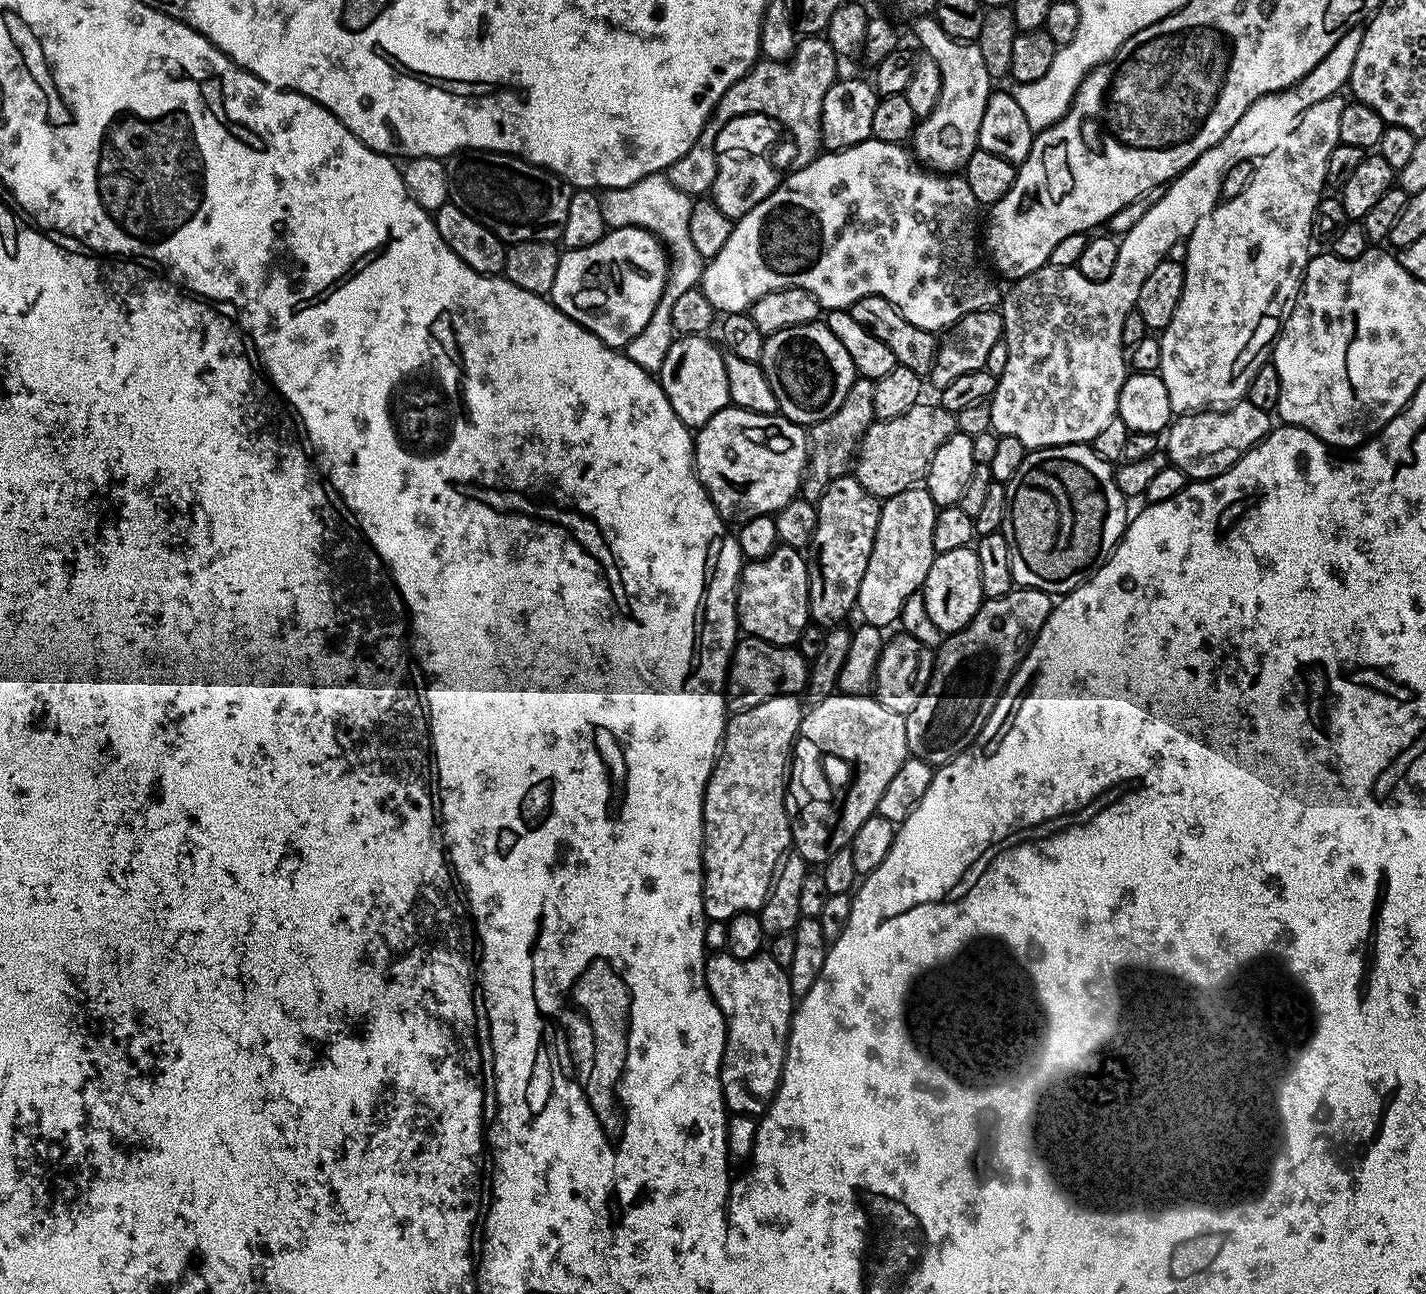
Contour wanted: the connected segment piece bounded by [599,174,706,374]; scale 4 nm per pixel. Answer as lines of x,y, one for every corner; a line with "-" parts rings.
664,174
647,176
630,186
605,188
599,193
599,197
602,218
606,218
609,228
638,226
650,230
664,245
670,257
668,281
650,322
646,322
646,330
642,330
638,338
634,338
622,349
624,355
630,358
630,362
634,362
634,366
642,366
642,370
656,374
659,373
662,362
666,362
666,353
670,351
674,339
674,320
672,319
674,301
685,290
697,287
704,273
706,261
702,258
702,254
698,254
698,249
690,238
690,212
693,197
682,194
682,190
672,185

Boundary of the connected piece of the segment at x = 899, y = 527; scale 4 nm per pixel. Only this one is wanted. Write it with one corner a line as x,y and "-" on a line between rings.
923,486
907,488
902,494
887,497
881,503
878,530
874,534
874,546
870,554
870,562
866,566
866,574
862,574
862,586
858,586
858,598
855,611
860,612
859,619
865,624
881,630
888,630
900,619
900,611
910,598
910,594
921,591
926,574
930,574
932,559
936,556
934,550
934,522
936,521
937,506
930,498
928,489

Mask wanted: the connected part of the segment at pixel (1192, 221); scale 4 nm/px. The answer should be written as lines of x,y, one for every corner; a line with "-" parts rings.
1359,27
1349,28
1342,38
1338,38
1338,46
1291,88
1283,88
1281,92
1271,92
1269,96
1259,96
1236,125
1210,150
1206,150
1199,158
1181,172
1175,180
1167,185
1162,198
1155,202
1130,230
1119,237
1118,262
1114,262
1114,274
1102,282
1090,282
1090,278
1082,278
1075,266
1071,268
1054,268
1045,266
1038,271
1023,276
1011,285
1012,288
1003,293
1002,315
1004,318
1004,335
1002,339
1008,347
1006,370
996,381
996,390
990,397
992,405
991,431
997,437
1009,436
1018,438
1025,450
1037,448
1053,448
1063,444
1088,444
1110,423
1116,414
1118,394
1122,390
1124,380
1130,374
1126,363
1126,349
1122,342
1122,326
1126,323
1126,314
1134,311
1138,302
1138,294
1146,282
1146,278
1158,266
1158,262
1169,259
1172,247
1176,243
1187,241
1194,226
1202,222
1221,203
1222,182
1238,162
1259,161
1260,157
1270,154
1294,126
1314,106
1314,102
1322,102
1322,98
1330,98
1341,91
1340,87
1348,84
1350,74
1354,70
1354,58
1358,58
1358,46
1362,46
1363,31

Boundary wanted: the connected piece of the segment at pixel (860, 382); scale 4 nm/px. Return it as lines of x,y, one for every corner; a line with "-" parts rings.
857,378
854,386
850,386
850,394
846,394
846,402
842,402
842,406
838,406
838,410
834,410
830,418
822,418
822,422
813,424
807,429
808,463
799,491
799,495
806,502
819,504
830,482
849,475
860,450
860,439
876,420
874,414
875,385
875,380

